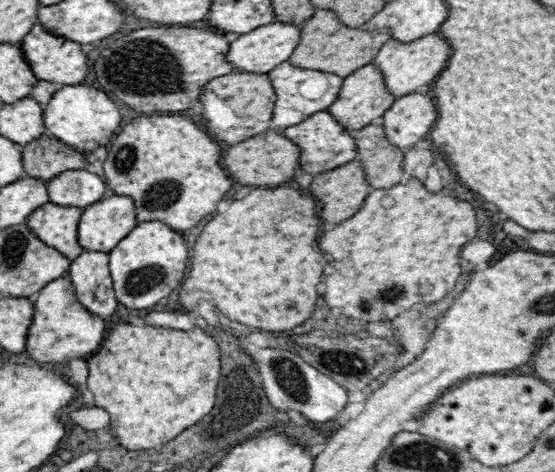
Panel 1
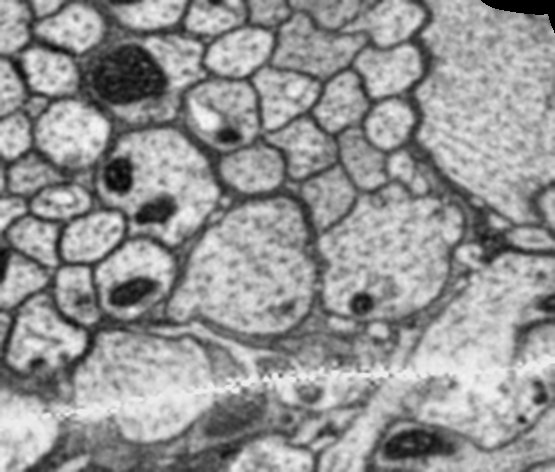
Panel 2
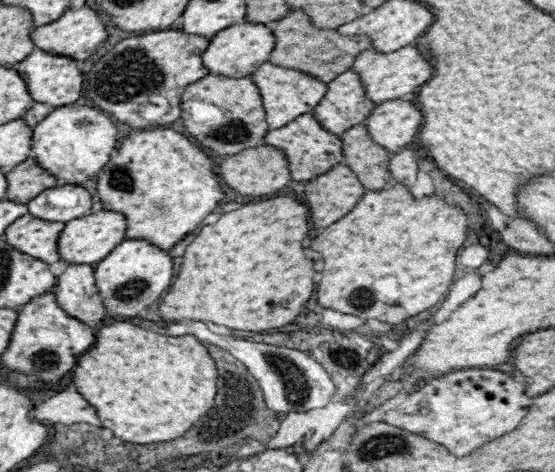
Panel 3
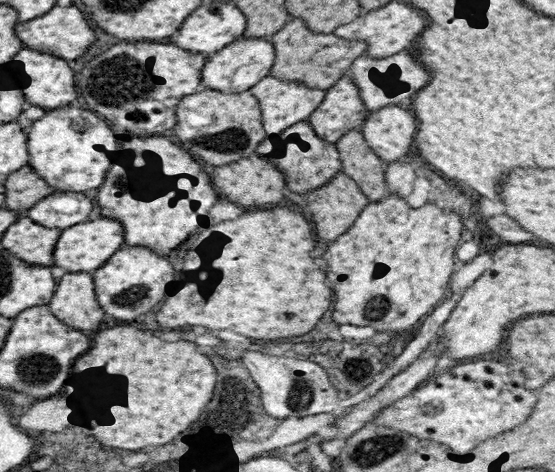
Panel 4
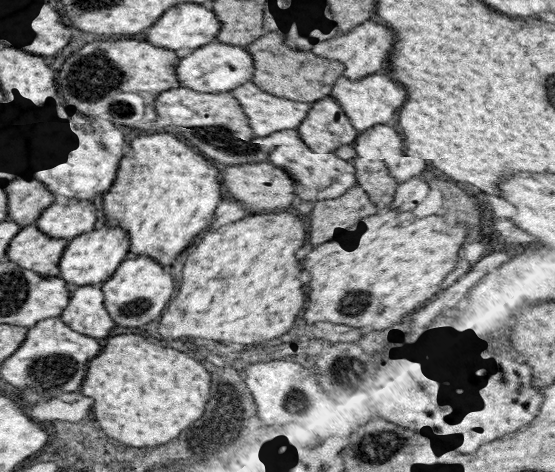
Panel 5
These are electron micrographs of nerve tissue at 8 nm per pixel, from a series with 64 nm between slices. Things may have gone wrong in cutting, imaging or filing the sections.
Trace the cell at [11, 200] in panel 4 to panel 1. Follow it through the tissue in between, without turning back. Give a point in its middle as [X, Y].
[44, 158]

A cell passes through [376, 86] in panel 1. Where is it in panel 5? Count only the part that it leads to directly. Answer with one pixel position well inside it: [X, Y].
[328, 126]

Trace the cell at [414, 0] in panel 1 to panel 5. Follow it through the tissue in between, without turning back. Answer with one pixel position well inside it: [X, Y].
[360, 52]

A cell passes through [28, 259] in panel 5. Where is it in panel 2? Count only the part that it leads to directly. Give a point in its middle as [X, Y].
[36, 238]

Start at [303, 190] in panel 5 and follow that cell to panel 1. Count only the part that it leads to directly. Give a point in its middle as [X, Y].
[324, 145]

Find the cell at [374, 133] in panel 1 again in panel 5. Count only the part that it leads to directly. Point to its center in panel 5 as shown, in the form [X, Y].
[372, 175]

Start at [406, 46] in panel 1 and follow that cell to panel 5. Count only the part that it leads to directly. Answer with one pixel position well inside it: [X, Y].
[375, 99]

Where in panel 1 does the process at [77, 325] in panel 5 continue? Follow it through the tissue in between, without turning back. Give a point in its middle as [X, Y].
[89, 272]

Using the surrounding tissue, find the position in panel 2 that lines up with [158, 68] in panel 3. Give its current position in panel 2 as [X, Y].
[153, 72]

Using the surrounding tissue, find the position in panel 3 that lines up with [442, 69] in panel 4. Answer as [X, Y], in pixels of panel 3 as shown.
[441, 67]

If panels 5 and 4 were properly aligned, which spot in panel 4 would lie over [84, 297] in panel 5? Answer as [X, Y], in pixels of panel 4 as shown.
[71, 288]

